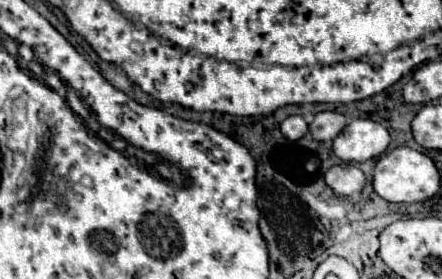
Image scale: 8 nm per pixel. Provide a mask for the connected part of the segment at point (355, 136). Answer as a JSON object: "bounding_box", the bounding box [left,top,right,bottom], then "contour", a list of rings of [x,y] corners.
{"bounding_box":[332,120,390,162],"contour":[[[352,120],[332,140],[334,154],[344,162],[366,162],[380,156],[390,144],[388,130],[372,120]]]}

